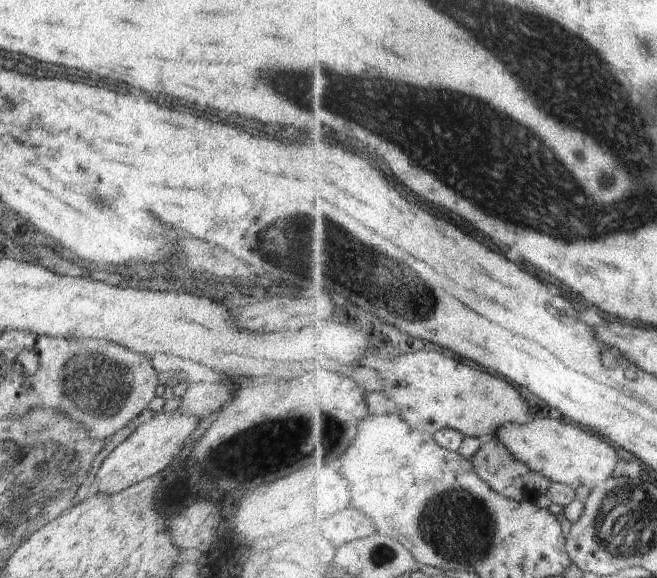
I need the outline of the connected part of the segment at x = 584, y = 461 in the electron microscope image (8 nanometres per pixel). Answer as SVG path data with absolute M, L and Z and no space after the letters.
M534 418L528 424L506 424L498 431L497 438L514 457L531 470L546 476L550 481L563 483L574 491L580 486L598 487L616 475L620 456L612 444L604 438L580 428L576 424L566 424L556 418Z

